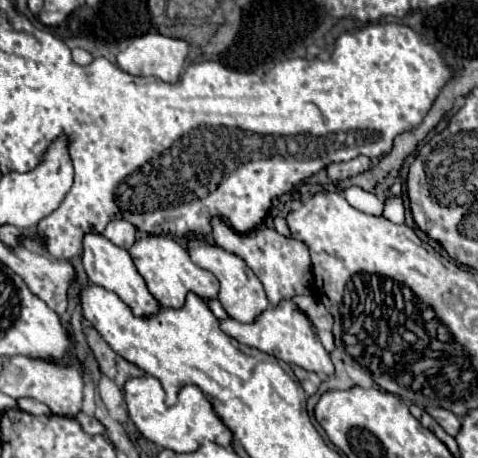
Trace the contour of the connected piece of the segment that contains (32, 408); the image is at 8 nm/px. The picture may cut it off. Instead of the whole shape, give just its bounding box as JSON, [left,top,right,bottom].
[18,398,50,416]

